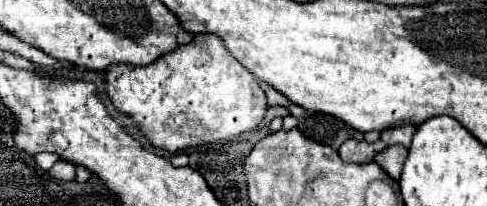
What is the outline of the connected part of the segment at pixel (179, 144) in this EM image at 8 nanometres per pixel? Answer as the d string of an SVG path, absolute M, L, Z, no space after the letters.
M211 33L195 35L191 43L143 67L115 63L107 69L105 83L115 109L129 115L153 147L169 153L251 131L267 113L267 99L257 79Z

